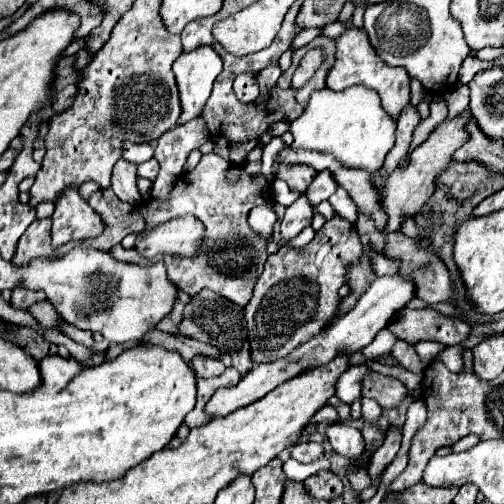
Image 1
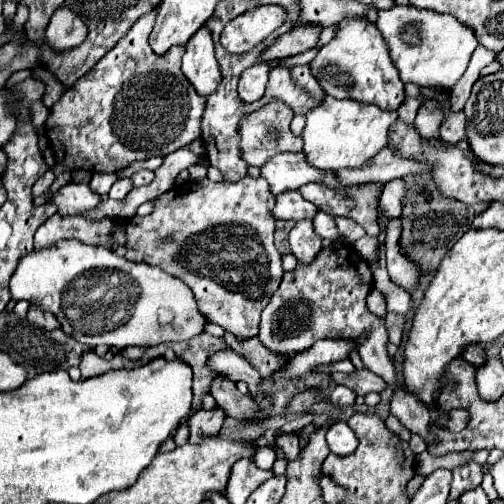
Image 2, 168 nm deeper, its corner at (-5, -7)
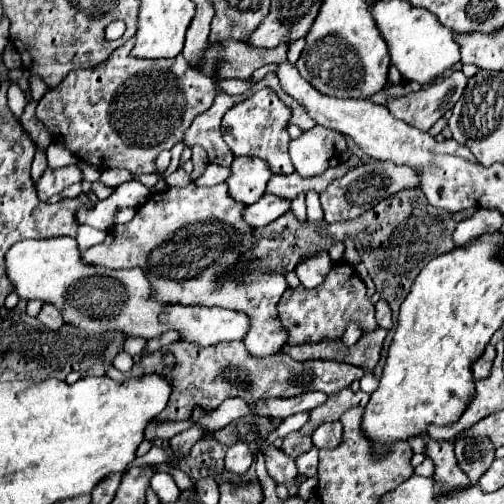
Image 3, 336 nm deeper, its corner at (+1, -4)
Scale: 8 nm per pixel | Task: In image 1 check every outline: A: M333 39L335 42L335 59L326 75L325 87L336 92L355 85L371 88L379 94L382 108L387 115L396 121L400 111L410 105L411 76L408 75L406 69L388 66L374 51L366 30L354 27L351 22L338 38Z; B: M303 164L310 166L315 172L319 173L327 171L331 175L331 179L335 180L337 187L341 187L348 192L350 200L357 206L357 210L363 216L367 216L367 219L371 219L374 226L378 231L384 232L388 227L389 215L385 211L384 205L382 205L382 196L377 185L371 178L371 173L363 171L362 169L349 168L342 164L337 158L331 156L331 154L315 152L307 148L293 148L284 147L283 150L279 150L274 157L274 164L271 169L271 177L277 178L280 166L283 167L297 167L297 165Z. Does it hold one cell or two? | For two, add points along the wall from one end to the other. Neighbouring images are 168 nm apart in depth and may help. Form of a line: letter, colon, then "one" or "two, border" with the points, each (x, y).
A: one
B: one

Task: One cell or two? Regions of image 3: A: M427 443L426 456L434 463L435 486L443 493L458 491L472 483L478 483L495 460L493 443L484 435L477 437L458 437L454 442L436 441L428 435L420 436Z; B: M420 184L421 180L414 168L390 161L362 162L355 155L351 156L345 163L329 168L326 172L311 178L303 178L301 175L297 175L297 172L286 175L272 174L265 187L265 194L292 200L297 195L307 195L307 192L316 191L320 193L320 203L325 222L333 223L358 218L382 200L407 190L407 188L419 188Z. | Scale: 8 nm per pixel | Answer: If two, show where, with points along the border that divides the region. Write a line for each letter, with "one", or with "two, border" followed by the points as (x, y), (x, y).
A: two, border (454, 442), (453, 453), (456, 463), (472, 482)
B: two, border (362, 162), (353, 164), (340, 177), (337, 177), (324, 190), (319, 192)

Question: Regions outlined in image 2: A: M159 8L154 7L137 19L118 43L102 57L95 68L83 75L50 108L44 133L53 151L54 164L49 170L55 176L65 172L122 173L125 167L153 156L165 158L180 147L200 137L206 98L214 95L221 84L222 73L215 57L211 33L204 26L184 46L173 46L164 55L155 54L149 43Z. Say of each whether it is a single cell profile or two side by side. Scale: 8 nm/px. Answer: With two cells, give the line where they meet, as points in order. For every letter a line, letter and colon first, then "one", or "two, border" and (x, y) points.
A: two, border (184, 45), (185, 49), (181, 57), (180, 71), (193, 87), (193, 90), (205, 98)

